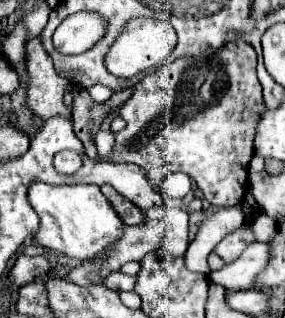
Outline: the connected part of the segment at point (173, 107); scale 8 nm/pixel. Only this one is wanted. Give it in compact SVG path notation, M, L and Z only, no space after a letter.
M236 36L236 40L212 52L212 56L180 56L134 86L132 96L118 110L118 116L124 118L126 128L116 134L112 154L96 156L96 162L116 164L122 160L142 160L142 168L146 168L150 180L158 184L162 184L162 180L172 172L184 172L196 180L204 198L212 206L236 206L246 194L248 164L254 156L252 140L262 112L260 96L262 86L256 78L256 58L252 58L252 46L242 36Z

